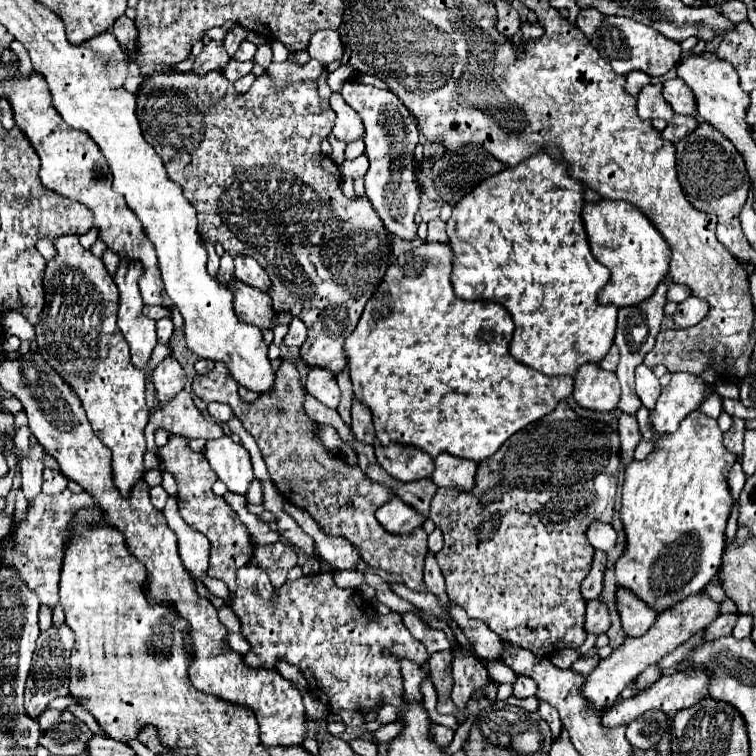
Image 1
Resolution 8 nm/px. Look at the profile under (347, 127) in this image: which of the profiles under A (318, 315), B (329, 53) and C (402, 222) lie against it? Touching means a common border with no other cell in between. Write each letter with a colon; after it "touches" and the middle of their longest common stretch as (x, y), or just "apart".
A: touches (334, 113)
B: apart
C: touches (353, 110)

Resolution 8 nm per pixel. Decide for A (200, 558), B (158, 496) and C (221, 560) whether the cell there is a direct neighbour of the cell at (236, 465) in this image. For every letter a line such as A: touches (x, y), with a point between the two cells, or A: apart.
A: apart
B: apart
C: touches (210, 465)

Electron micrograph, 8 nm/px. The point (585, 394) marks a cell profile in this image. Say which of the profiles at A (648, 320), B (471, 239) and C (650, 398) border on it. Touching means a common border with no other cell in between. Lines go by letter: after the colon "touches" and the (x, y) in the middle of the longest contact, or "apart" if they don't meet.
A: touches (619, 386)
B: touches (584, 364)
C: apart

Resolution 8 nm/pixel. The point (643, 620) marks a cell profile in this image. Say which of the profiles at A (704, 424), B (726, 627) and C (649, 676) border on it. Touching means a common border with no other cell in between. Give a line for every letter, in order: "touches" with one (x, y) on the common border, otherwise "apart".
A: touches (639, 599)
B: apart
C: apart

